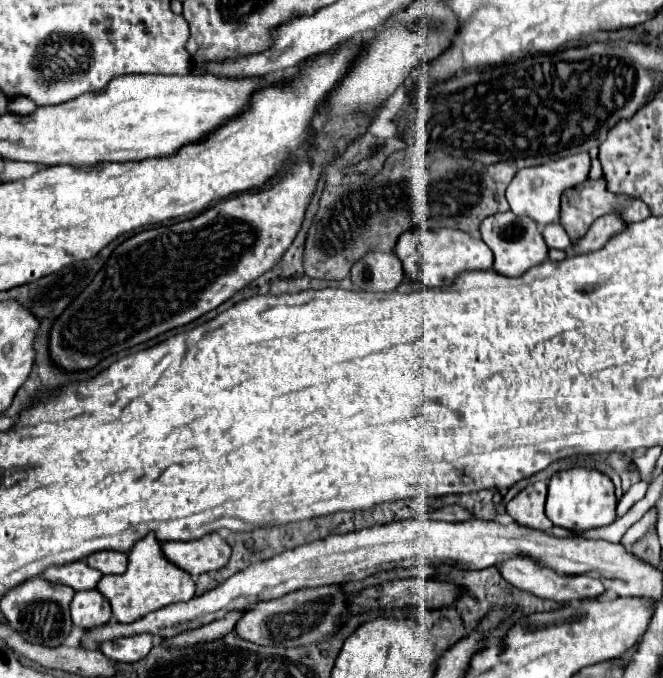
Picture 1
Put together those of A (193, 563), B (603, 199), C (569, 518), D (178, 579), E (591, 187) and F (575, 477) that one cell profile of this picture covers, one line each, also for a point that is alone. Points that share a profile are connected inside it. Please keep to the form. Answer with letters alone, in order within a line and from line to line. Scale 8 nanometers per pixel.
A
B E
C F
D

